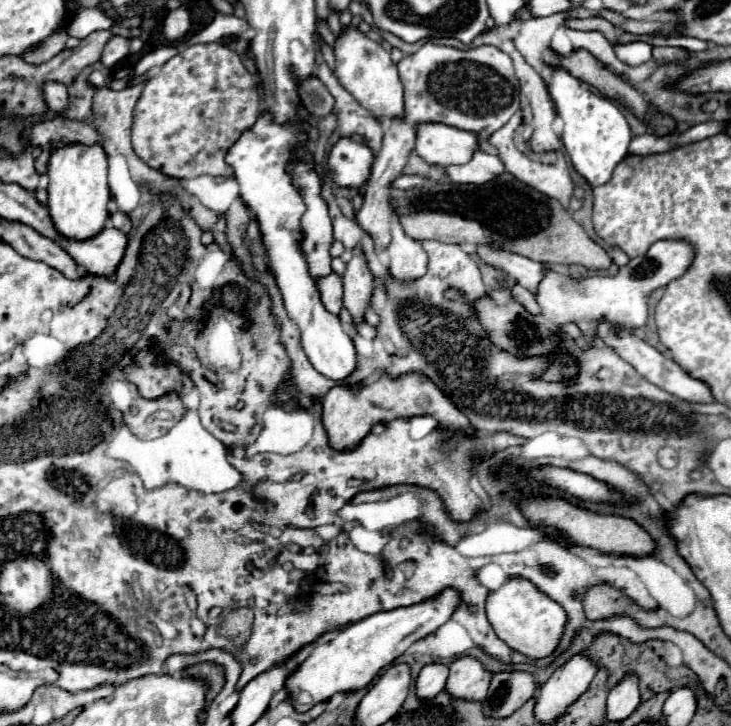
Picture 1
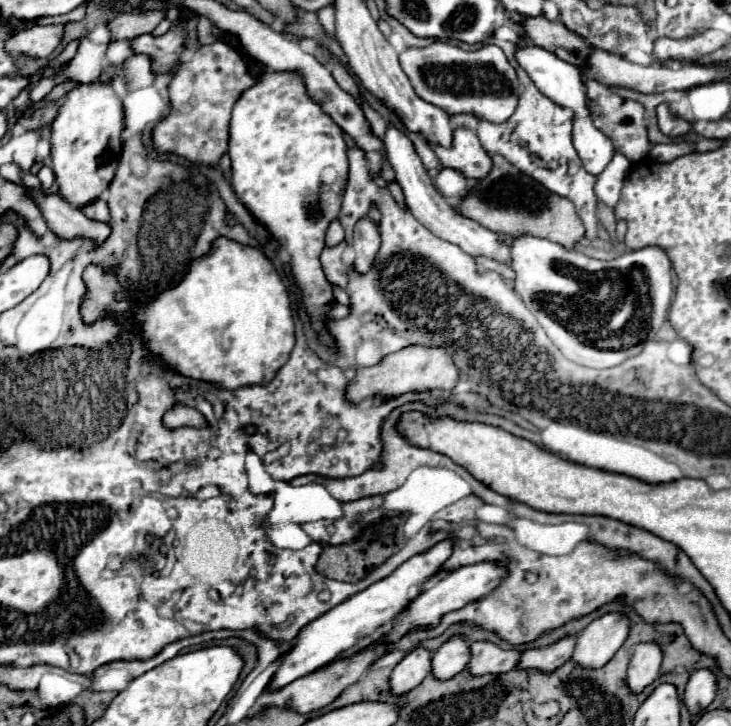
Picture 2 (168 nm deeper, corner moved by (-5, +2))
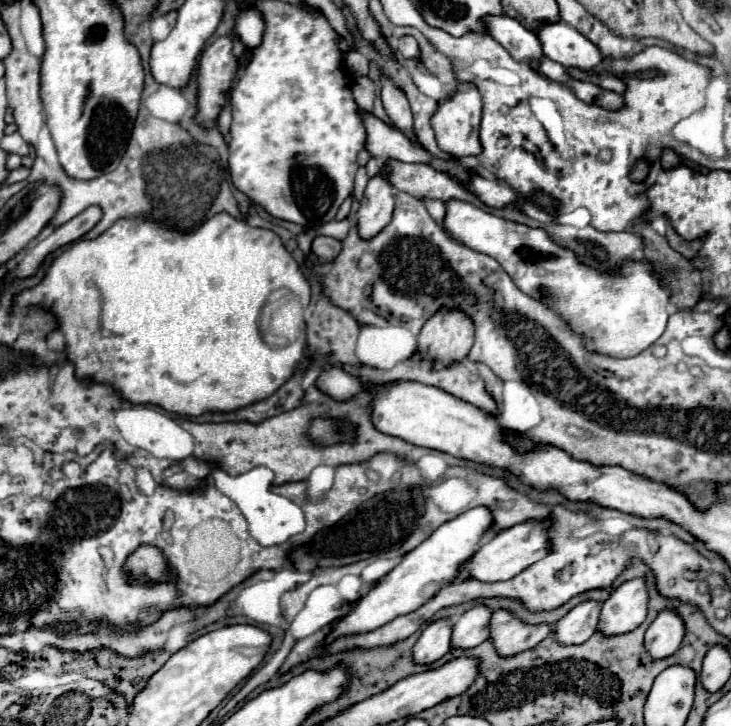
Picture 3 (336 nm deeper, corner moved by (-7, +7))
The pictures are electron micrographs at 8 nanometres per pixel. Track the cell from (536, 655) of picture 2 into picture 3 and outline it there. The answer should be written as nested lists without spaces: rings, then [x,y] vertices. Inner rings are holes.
[[[582,602],[576,608],[572,608],[562,620],[554,626],[554,638],[562,646],[570,644],[584,644],[594,632],[598,624],[600,604],[598,602]]]

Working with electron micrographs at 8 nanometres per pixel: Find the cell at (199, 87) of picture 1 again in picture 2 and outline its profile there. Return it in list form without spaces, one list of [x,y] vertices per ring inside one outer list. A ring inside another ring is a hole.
[[[222,41],[210,43],[210,45],[202,45],[194,57],[188,63],[182,63],[172,81],[170,81],[170,101],[172,101],[172,111],[166,119],[162,119],[156,129],[154,129],[154,147],[162,153],[176,153],[182,155],[190,161],[196,163],[208,163],[208,165],[216,165],[218,159],[222,157],[222,153],[228,149],[228,121],[230,121],[230,109],[236,103],[238,95],[246,89],[252,87],[256,81],[250,77],[242,57],[238,51],[234,51],[232,47],[228,47]]]

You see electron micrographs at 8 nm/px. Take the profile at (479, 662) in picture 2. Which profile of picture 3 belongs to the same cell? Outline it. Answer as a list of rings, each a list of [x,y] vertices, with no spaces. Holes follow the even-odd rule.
[[[498,610],[492,614],[490,622],[490,640],[498,654],[504,658],[512,658],[512,654],[522,654],[524,650],[534,648],[540,640],[544,640],[552,632],[552,626],[528,626],[522,624],[508,610]]]

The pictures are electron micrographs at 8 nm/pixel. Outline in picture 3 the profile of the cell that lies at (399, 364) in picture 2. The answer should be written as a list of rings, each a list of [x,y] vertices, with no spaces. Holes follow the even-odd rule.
[[[440,310],[420,330],[416,356],[432,362],[434,366],[448,368],[468,356],[472,342],[472,320],[458,310]]]

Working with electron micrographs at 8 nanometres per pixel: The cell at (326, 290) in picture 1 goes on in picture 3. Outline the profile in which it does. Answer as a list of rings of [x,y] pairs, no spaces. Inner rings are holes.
[[[316,236],[312,242],[312,252],[324,262],[332,262],[332,258],[336,258],[336,254],[340,254],[340,246],[342,246],[342,242],[338,242],[334,238]]]

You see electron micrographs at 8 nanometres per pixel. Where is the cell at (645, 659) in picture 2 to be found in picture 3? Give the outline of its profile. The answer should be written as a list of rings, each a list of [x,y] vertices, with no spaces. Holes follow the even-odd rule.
[[[662,610],[658,618],[650,624],[644,636],[644,648],[652,658],[668,658],[672,656],[684,636],[684,622],[672,610]]]

